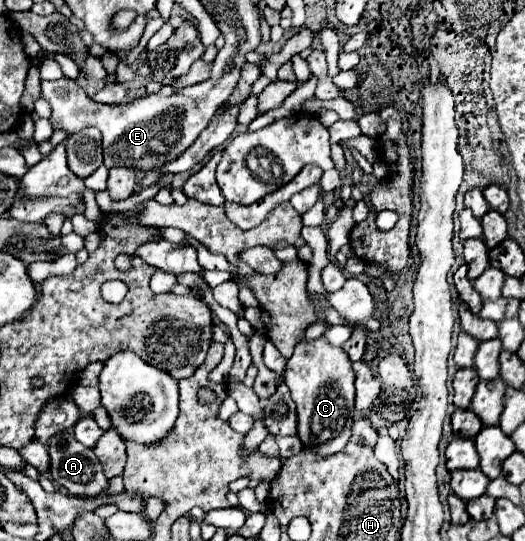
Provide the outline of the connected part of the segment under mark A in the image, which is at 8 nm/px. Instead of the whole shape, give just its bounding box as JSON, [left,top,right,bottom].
[48,433,108,497]

